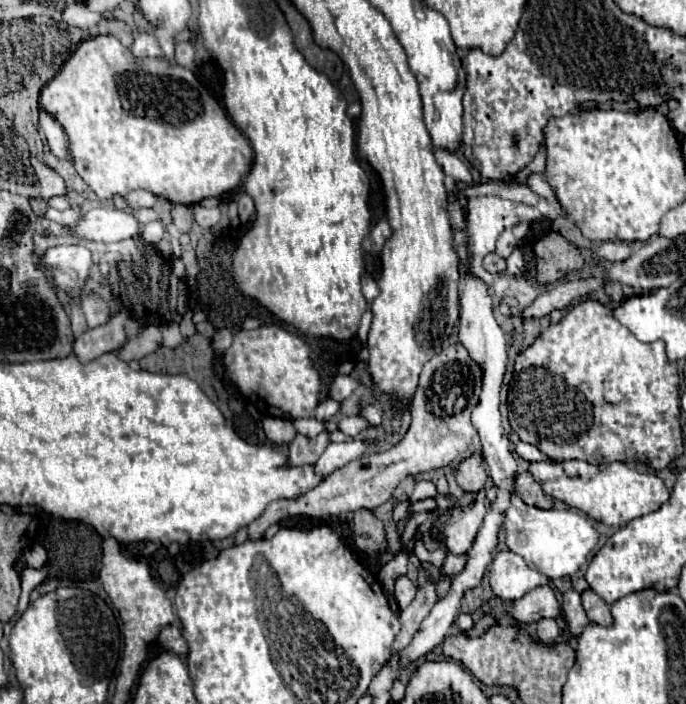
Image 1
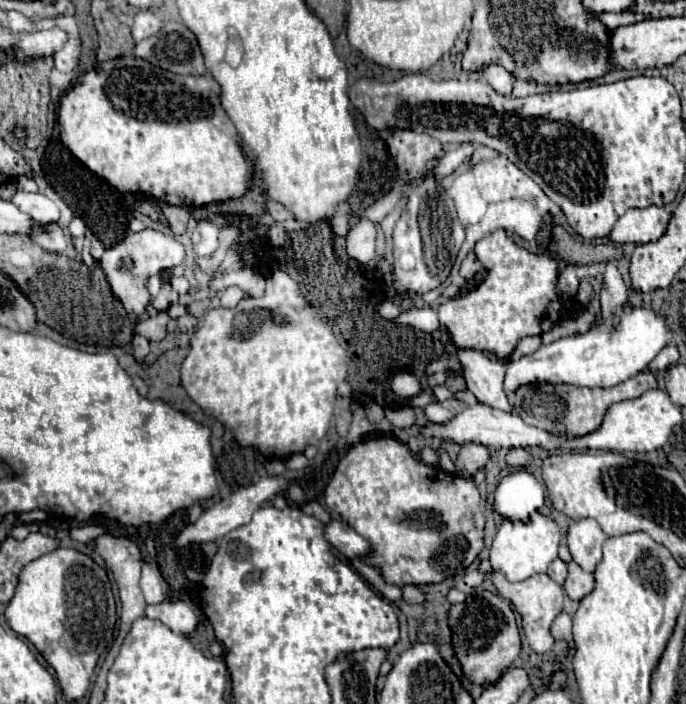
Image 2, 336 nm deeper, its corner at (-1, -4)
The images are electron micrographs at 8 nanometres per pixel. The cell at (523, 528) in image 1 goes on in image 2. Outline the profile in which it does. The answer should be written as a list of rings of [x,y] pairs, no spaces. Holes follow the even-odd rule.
[[[534,513],[530,523],[520,521],[504,521],[492,541],[490,549],[490,563],[492,571],[500,571],[508,581],[524,581],[534,573],[546,573],[550,561],[558,557],[560,545],[560,529],[558,525],[542,513]]]

